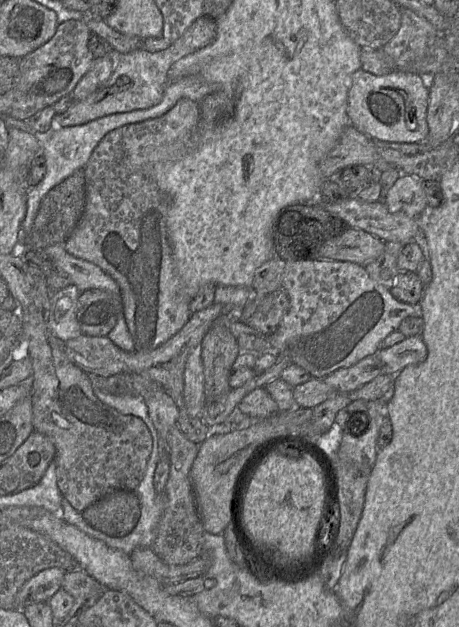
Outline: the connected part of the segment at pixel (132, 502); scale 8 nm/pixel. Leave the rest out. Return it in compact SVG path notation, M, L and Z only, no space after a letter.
M115 490L90 505L82 514L94 528L112 537L123 537L139 521L140 501L135 491Z

